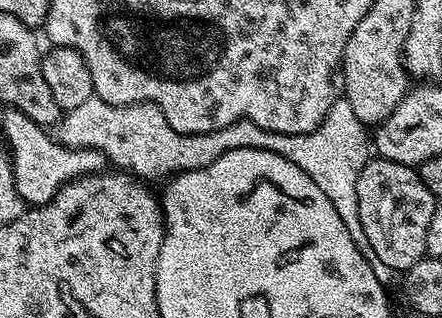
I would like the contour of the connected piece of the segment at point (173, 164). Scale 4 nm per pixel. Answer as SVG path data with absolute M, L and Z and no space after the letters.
M97 97L65 112L61 122L57 124L56 131L62 146L96 149L105 155L115 168L129 171L146 181L156 179L160 175L171 176L175 169L191 171L197 167L212 165L216 157L232 149L268 149L272 153L280 153L288 157L288 161L300 165L300 169L304 169L304 173L308 173L308 177L312 177L312 181L316 181L316 185L324 189L328 201L336 205L340 221L348 225L348 233L352 233L356 249L360 249L360 253L364 253L364 261L372 265L376 281L390 285L390 282L396 279L396 272L384 265L380 257L376 257L372 241L368 241L364 225L360 225L356 181L364 165L372 158L372 147L368 142L367 124L362 123L360 117L356 117L355 110L352 109L352 105L348 105L344 97L335 101L326 115L326 120L320 126L306 135L278 135L275 131L265 131L254 123L245 121L233 123L219 131L209 131L207 135L179 135L155 103L129 103L127 107L121 107Z

